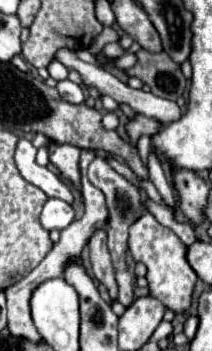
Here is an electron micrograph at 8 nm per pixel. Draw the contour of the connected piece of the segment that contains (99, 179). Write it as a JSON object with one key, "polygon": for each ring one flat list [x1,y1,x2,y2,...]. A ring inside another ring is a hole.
{"polygon":[[96,157,90,167,88,167,88,181,102,189,104,195,106,195,106,201,108,201,108,211,110,211,110,221,106,225,106,233,108,233,108,249,110,249,110,255,112,255,112,261,116,265,116,279,118,279,118,301,124,305,124,307,130,307,134,303,134,285,132,285,132,275,128,273,126,269,126,263,124,263,124,253,128,249,128,225,132,225,132,221,136,221,136,217,140,217,140,213,144,213,144,207,142,207,142,193,140,189,136,189,130,181,126,181,122,175,118,175,102,157]]}

